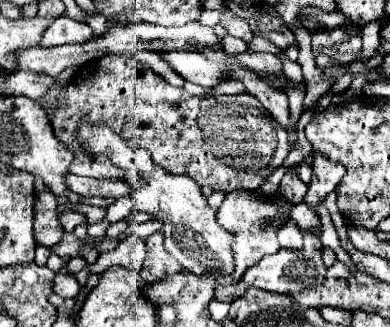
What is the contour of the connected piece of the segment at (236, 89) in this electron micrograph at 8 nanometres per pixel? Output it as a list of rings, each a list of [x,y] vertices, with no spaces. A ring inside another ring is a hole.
[[[238,80],[220,83],[214,90],[217,95],[234,95],[246,92],[244,84]]]

